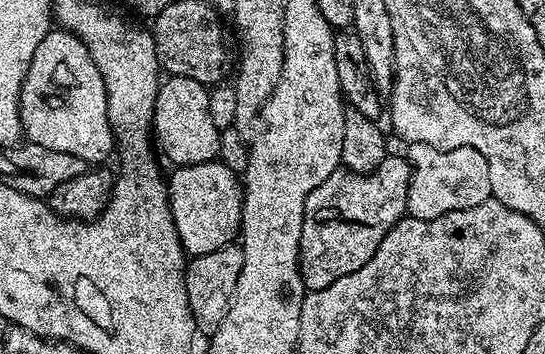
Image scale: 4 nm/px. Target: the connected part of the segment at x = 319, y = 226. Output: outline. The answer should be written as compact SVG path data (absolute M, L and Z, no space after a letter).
M388 153L372 174L334 170L305 200L299 241L299 271L308 291L329 288L333 280L357 272L372 258L385 236L407 214L411 165L402 153Z

